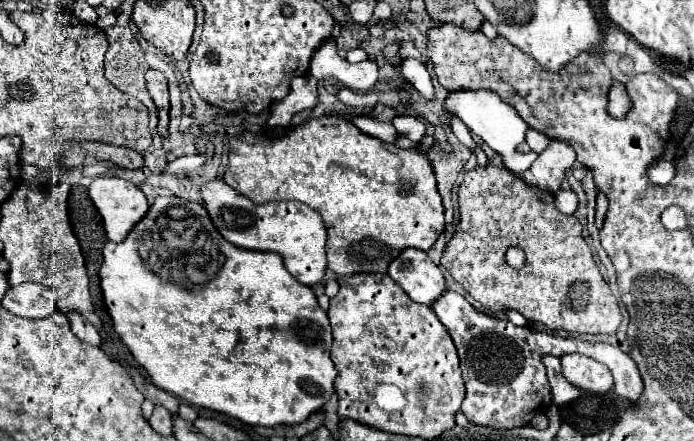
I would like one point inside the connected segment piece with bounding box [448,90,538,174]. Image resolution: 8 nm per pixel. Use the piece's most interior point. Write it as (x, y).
(485, 113)

